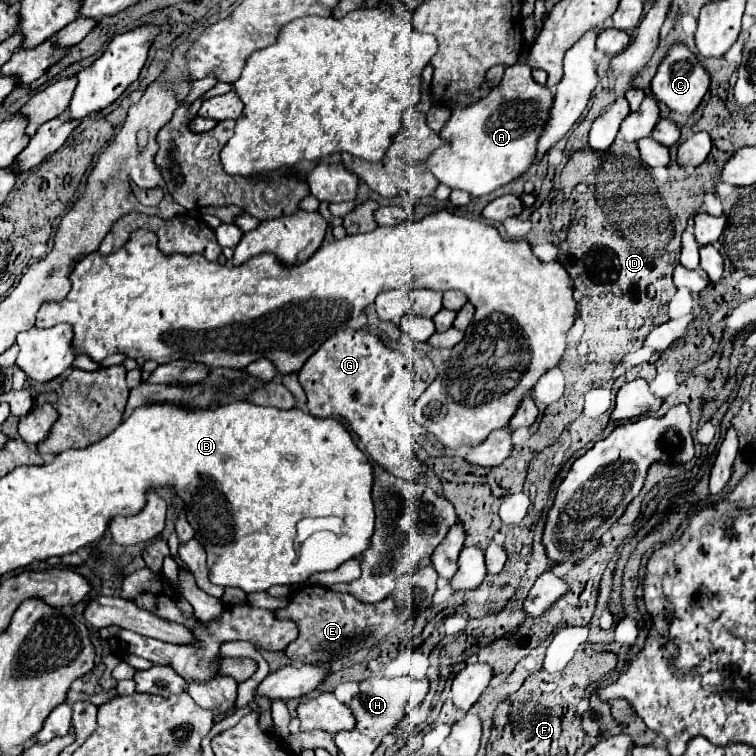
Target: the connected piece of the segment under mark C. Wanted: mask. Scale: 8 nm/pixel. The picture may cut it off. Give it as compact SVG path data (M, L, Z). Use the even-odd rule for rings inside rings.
M676 43L670 47L670 51L666 53L666 57L660 61L658 73L652 79L652 91L654 97L662 103L666 103L672 111L682 113L682 115L690 115L696 111L696 107L700 105L702 97L706 95L710 87L710 75L708 71L702 67L702 63L696 59L696 55L692 55L688 51L686 45Z

